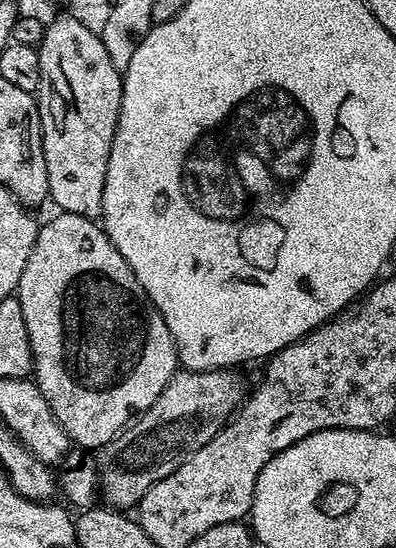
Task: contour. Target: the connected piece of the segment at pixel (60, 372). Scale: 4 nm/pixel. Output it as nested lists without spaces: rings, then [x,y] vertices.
[[[63,211],[55,216],[55,219],[50,219],[47,223],[43,222],[38,228],[34,248],[28,257],[28,265],[24,265],[24,273],[20,273],[16,298],[20,301],[20,309],[24,309],[24,325],[28,325],[28,337],[34,358],[32,378],[38,384],[40,393],[44,393],[44,401],[48,401],[48,409],[52,409],[56,421],[60,421],[64,433],[75,448],[101,449],[108,446],[121,431],[125,431],[131,420],[148,410],[156,401],[156,397],[160,397],[160,393],[164,393],[168,381],[174,376],[175,371],[179,370],[178,351],[174,347],[172,333],[168,333],[168,325],[164,325],[164,317],[160,317],[148,293],[144,293],[140,281],[136,281],[136,273],[132,273],[128,261],[120,257],[120,249],[112,245],[105,230],[95,220],[80,217],[76,213]]]

